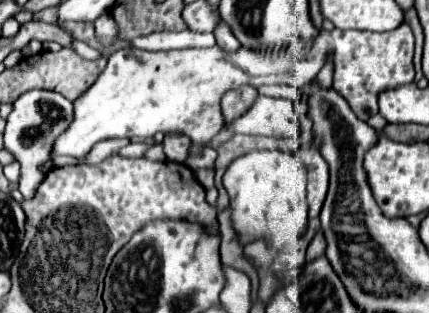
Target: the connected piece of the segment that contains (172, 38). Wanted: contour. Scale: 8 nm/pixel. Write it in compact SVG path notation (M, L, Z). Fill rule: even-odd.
M192 29L184 31L162 31L136 37L128 43L130 47L149 51L207 48L216 45L216 39L212 33L196 33Z

